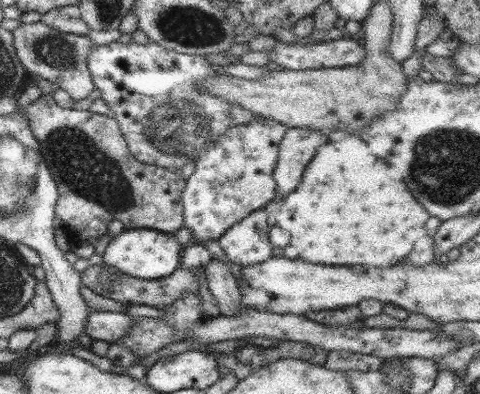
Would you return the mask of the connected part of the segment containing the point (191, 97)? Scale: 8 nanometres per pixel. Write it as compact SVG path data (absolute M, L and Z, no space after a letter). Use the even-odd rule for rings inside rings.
M117 40L93 46L88 54L88 69L94 85L101 91L101 98L110 107L110 115L119 123L131 156L143 164L169 170L174 165L180 169L205 153L234 124L229 116L233 104L198 88L199 79L210 79L218 74L201 55L181 54L157 43L141 45L133 40L129 43Z

